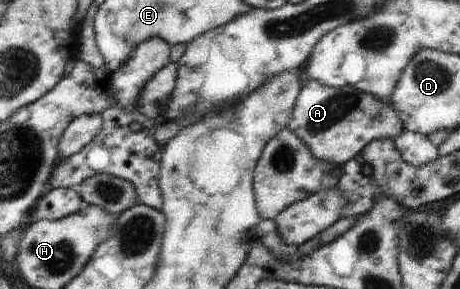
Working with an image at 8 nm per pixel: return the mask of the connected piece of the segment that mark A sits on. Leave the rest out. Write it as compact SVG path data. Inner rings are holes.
M311 79L305 80L302 90L298 93L292 112L292 120L290 120L288 128L310 148L310 152L318 160L333 162L341 166L346 164L348 160L352 160L352 158L361 154L362 149L372 140L395 139L403 130L402 123L391 104L386 104L380 98L360 92L348 85L332 88L320 84L318 80Z

